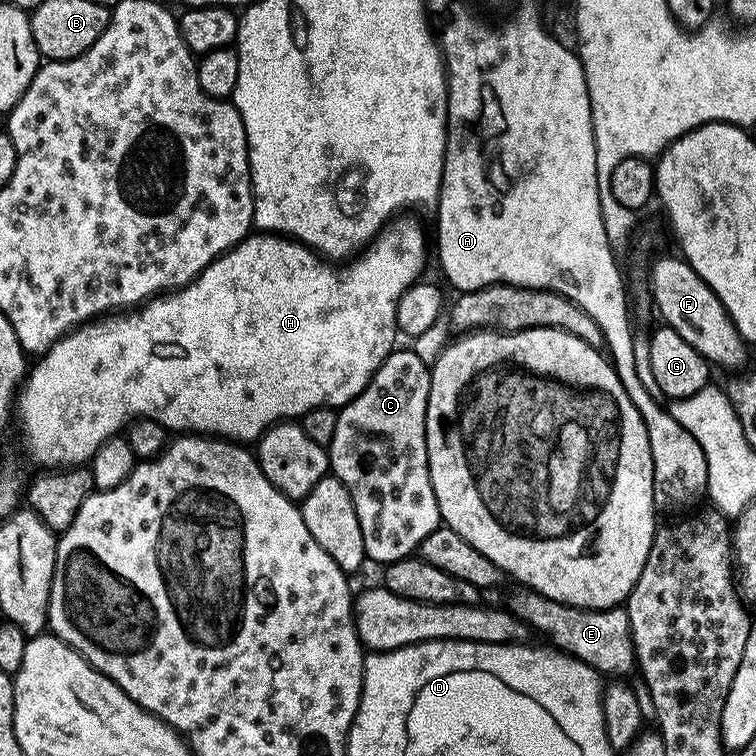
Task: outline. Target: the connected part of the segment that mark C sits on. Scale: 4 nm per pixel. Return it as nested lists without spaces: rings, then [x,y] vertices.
[[[393,350],[382,366],[378,366],[368,385],[337,411],[334,438],[326,446],[327,467],[332,467],[329,468],[331,475],[343,482],[354,502],[358,526],[362,526],[365,557],[379,566],[411,557],[426,534],[442,524],[438,502],[434,498],[434,486],[430,482],[426,450],[426,406],[432,374],[430,367],[413,350],[400,351]]]

